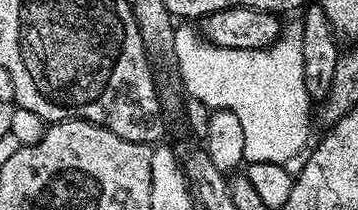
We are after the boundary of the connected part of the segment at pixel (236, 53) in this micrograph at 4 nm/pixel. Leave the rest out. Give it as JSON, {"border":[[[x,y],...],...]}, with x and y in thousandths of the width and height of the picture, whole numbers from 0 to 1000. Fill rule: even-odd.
{"border":[[[835,110],[785,148],[749,229],[631,238],[567,186],[545,129],[492,133],[486,162],[486,324],[503,338],[517,443],[575,486],[584,524],[640,514],[676,581],[687,652],[682,752],[693,781],[765,771],[796,786],[849,705],[863,700],[860,605],[872,590],[877,481],[855,429],[844,333],[844,162]]]}

